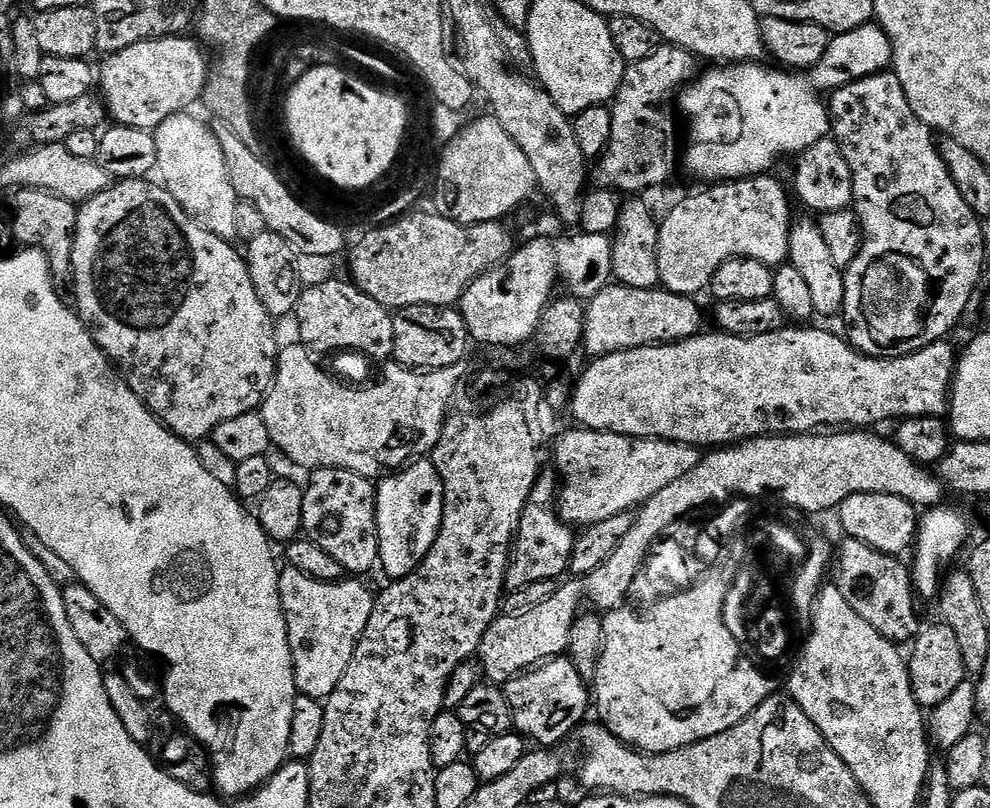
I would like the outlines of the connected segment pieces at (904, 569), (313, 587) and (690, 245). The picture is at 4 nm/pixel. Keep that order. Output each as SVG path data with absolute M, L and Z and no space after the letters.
M844 538L838 548L838 564L840 573L834 577L836 587L842 590L842 598L850 602L850 606L865 622L870 622L878 634L893 642L900 640L915 641L921 631L922 623L916 617L918 597L912 587L912 574L907 563L903 564L900 556L891 556L885 552L874 550L862 542Z
M287 566L280 568L278 594L286 618L299 695L321 702L327 700L334 690L338 690L338 682L342 682L350 658L354 658L354 650L366 630L366 622L370 622L374 603L374 592L356 580L359 579L345 578L331 584L310 578L302 574L302 570Z
M772 174L748 176L744 180L725 180L713 183L705 192L696 192L685 200L680 200L659 221L658 234L658 274L660 284L679 296L695 297L711 285L718 266L728 260L745 256L748 260L757 260L769 266L779 266L788 260L790 230L794 213L788 205L790 192L783 188Z

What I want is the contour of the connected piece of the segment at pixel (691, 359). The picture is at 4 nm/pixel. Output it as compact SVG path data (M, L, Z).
M786 326L781 332L761 334L759 338L738 338L728 336L725 332L712 330L712 333L691 336L688 340L677 340L674 344L653 344L650 348L628 348L624 352L612 352L591 361L592 365L585 370L570 392L570 409L577 425L581 428L592 428L595 432L617 432L623 436L642 436L650 440L673 440L679 444L705 446L731 446L741 440L752 440L756 436L769 434L812 434L819 424L825 424L828 430L868 430L872 423L880 424L883 420L899 421L901 418L914 416L943 417L950 408L952 395L952 378L956 374L958 363L957 349L948 345L947 339L926 346L909 356L893 360L878 360L875 356L866 356L852 347L843 335L835 336L832 332L823 332L812 326Z

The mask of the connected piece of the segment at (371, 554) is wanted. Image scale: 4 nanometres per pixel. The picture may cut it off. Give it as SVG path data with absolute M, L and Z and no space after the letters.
M314 468L311 469L309 476L312 477L304 488L303 535L318 546L322 546L322 550L326 550L330 558L341 563L345 573L360 574L356 572L368 572L372 567L375 569L380 559L380 539L376 525L377 485L367 476L359 476L341 468Z

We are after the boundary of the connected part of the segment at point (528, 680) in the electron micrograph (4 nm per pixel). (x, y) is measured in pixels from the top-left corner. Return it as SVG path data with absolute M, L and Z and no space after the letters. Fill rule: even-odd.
M553 658L535 668L527 669L503 685L506 702L510 702L515 731L529 741L537 740L540 746L560 746L568 735L585 723L584 715L590 712L590 688L574 670L571 660Z

